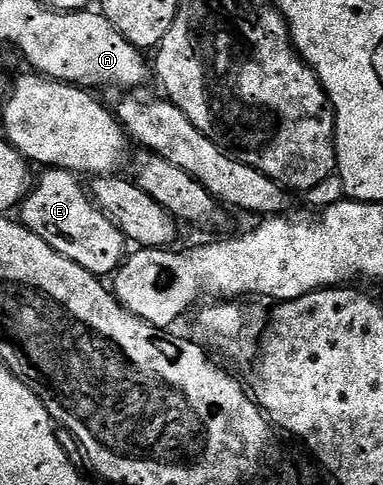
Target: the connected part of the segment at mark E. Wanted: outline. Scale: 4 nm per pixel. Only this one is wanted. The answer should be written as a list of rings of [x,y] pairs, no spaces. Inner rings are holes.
[[[46,168],[41,173],[42,175],[39,178],[37,175],[30,193],[20,203],[20,211],[22,210],[20,221],[22,225],[27,226],[36,236],[40,236],[40,240],[44,240],[44,244],[52,247],[57,254],[80,264],[80,268],[99,276],[113,275],[128,254],[128,249],[126,250],[128,240],[122,235],[120,228],[94,203],[87,187],[78,183],[81,182],[79,175],[69,170],[57,168]]]

